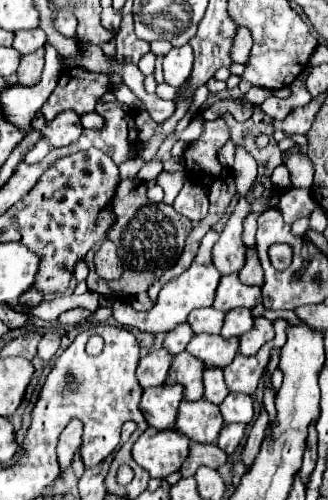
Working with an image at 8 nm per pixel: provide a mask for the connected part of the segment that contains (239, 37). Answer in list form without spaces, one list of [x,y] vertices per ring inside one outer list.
[[[241,27],[237,31],[231,49],[231,59],[234,63],[246,64],[250,50],[253,45],[251,33],[246,27]]]

